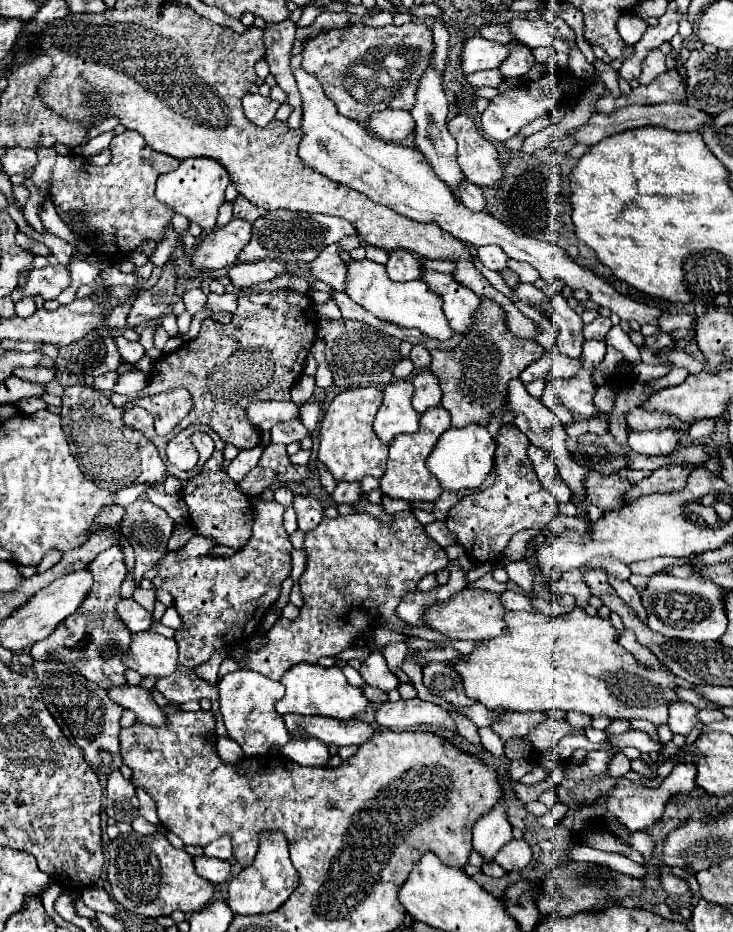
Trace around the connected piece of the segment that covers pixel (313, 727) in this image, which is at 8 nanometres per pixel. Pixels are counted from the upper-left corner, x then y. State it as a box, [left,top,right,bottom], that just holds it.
[284,715,378,745]

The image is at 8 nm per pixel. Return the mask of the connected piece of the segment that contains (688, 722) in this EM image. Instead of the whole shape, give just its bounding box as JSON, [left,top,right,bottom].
[668,701,698,735]

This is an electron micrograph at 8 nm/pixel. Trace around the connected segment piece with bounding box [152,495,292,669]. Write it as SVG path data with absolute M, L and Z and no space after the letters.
M260 495L254 497L254 503L254 535L242 551L228 559L204 555L186 561L180 561L170 551L164 555L164 565L152 581L156 587L172 593L174 607L184 621L184 629L178 629L174 637L180 653L178 661L184 667L194 669L208 661L216 649L232 643L236 635L252 635L278 599L282 581L290 577L292 545L282 527L284 505L264 501Z

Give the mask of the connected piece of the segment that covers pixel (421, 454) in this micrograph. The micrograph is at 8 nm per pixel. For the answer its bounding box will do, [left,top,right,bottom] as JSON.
[380,407,452,501]

